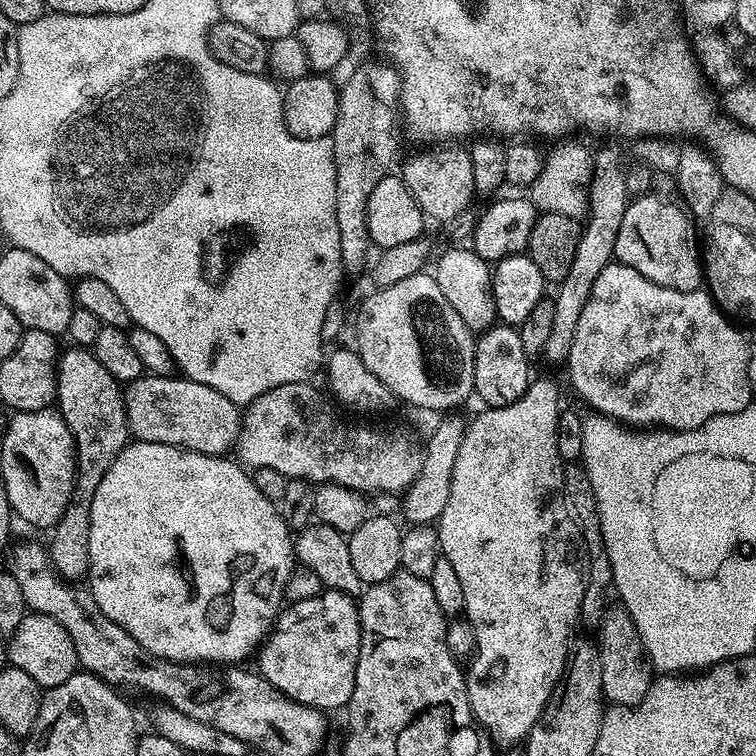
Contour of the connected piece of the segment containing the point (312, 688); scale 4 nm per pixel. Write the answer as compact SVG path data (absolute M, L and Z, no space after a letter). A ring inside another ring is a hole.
M325 590L306 602L288 604L259 649L258 671L284 696L311 708L343 709L354 690L360 649L360 609L347 592Z

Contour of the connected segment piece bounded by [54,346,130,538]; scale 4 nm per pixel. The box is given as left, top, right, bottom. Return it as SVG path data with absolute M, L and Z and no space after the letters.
M84 346L69 349L58 360L55 403L76 442L76 485L72 487L64 513L54 527L62 530L66 537L90 538L90 506L94 506L96 491L102 478L106 478L106 470L114 466L114 458L128 447L130 433L124 409L124 388L120 381L112 377L102 362L98 362L95 351Z

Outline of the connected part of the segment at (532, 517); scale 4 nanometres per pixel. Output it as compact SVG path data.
M533 379L529 383L526 394L518 402L512 402L510 406L502 408L485 407L471 421L467 421L462 446L458 446L458 458L454 462L454 474L450 482L450 498L446 502L446 510L442 510L438 521L440 533L440 550L444 557L454 566L458 578L462 581L462 598L464 599L464 612L467 623L474 626L474 638L476 650L471 657L472 665L466 668L468 681L468 697L472 707L472 715L477 724L488 733L493 741L508 740L504 742L520 742L527 737L538 718L544 712L546 702L554 690L554 686L560 681L564 673L566 658L568 657L568 645L574 639L572 627L577 627L580 615L580 603L584 597L584 585L586 583L586 564L582 559L582 541L580 527L570 518L570 514L564 505L564 473L565 461L558 454L558 438L556 437L556 418L562 411L560 405L560 392L552 380Z

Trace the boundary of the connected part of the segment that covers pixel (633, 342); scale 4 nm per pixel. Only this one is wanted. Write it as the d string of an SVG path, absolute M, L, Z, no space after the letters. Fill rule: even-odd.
M613 262L598 274L594 290L582 306L578 330L566 361L572 388L595 413L611 416L629 426L659 426L685 432L715 416L733 416L753 403L748 377L748 340L737 325L716 306L707 291L683 292L658 286L638 270Z

